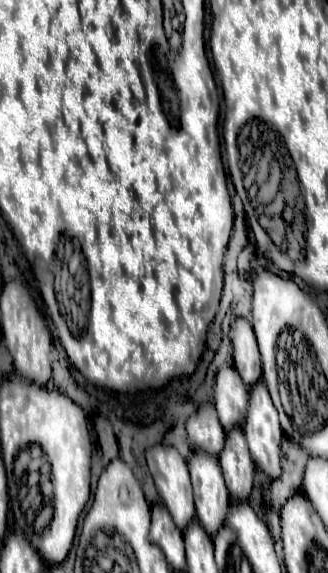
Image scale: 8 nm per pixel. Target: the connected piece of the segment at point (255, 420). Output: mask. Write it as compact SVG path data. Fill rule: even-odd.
M257 382L251 388L251 404L243 432L247 436L251 458L255 460L255 464L271 478L279 478L279 444L283 440L283 430L279 424L277 408L273 406L263 382Z

